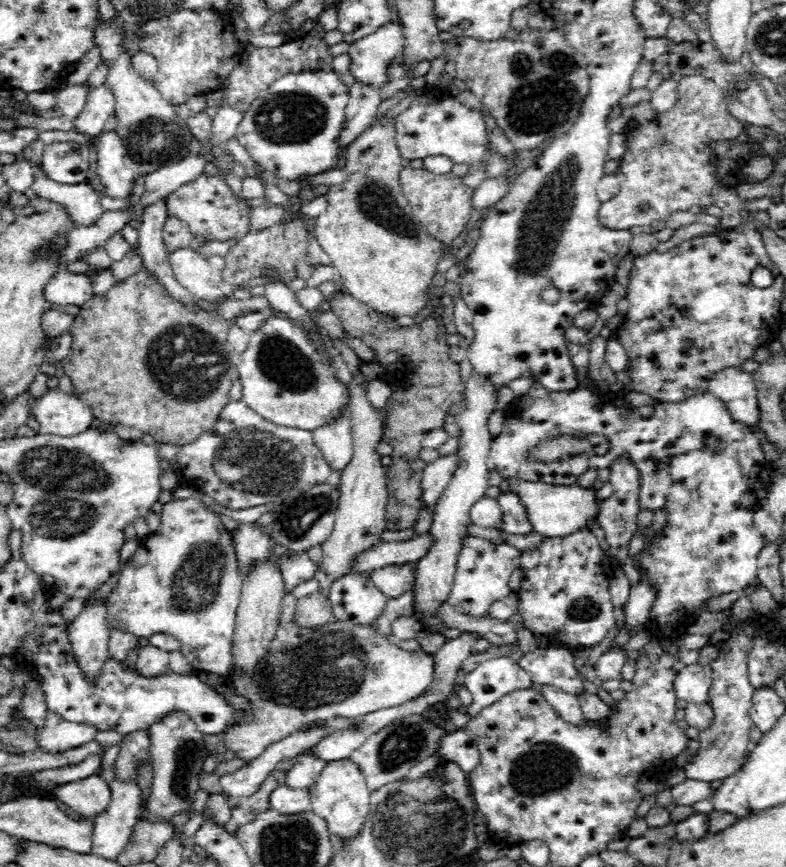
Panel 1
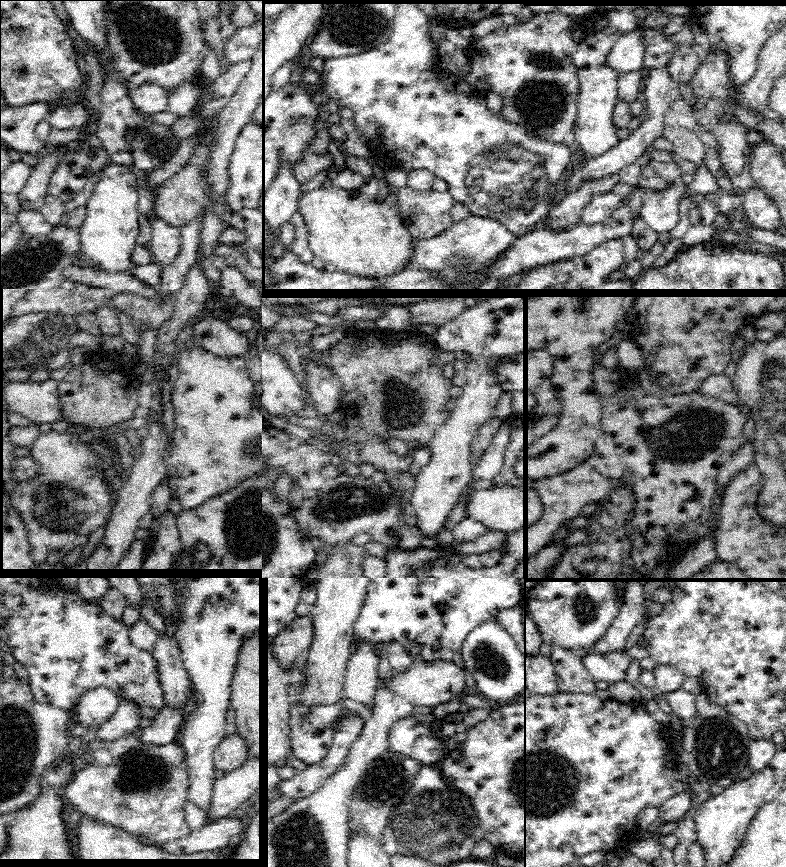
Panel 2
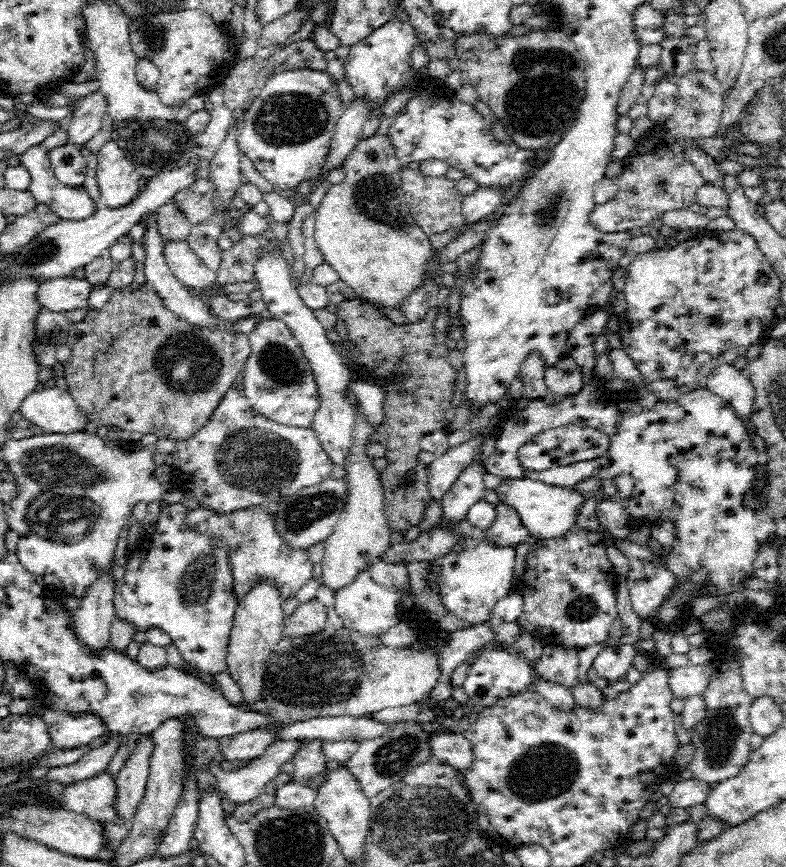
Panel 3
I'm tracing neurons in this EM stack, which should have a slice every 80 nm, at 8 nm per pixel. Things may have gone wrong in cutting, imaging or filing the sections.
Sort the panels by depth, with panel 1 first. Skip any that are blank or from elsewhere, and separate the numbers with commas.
1, 3, 2

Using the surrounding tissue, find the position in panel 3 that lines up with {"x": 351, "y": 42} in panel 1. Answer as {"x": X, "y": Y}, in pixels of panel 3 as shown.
{"x": 351, "y": 42}

